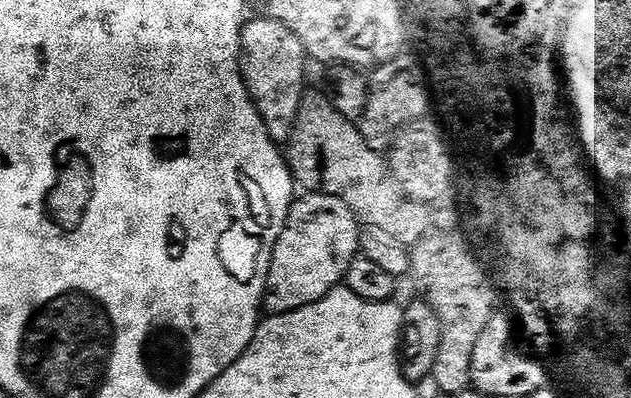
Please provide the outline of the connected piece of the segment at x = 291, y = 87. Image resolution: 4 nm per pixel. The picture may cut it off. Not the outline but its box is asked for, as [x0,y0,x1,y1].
[241,18,309,142]

